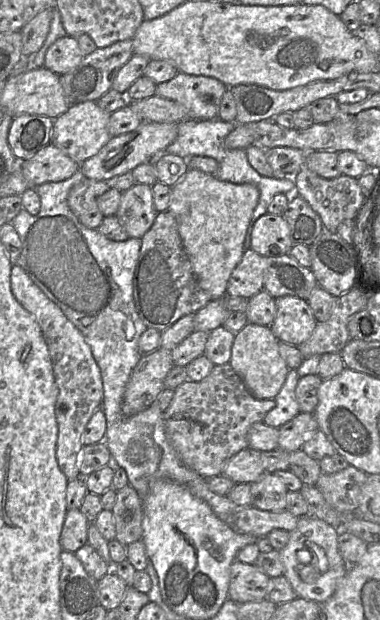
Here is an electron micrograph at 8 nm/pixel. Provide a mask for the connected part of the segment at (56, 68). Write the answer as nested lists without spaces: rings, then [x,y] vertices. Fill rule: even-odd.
[[[66,35],[48,48],[44,67],[60,76],[75,69],[84,56],[76,37]]]

